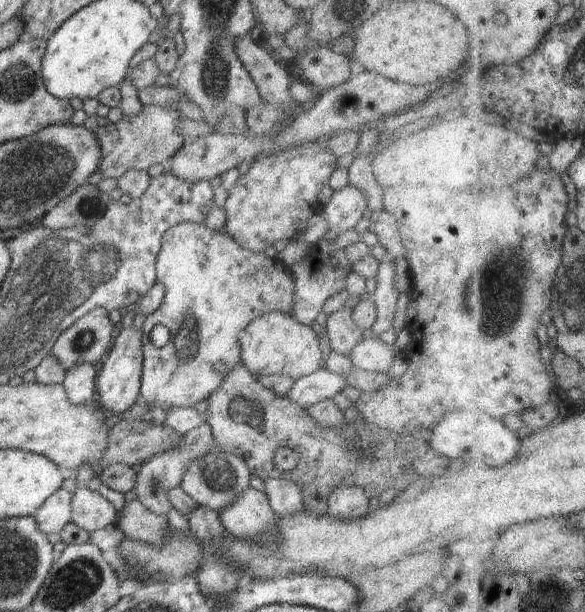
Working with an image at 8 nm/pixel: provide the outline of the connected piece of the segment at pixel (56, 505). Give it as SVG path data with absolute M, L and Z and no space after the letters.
M59 488L43 502L43 505L35 512L33 519L41 532L50 540L55 540L63 527L72 521L71 516L72 493Z

